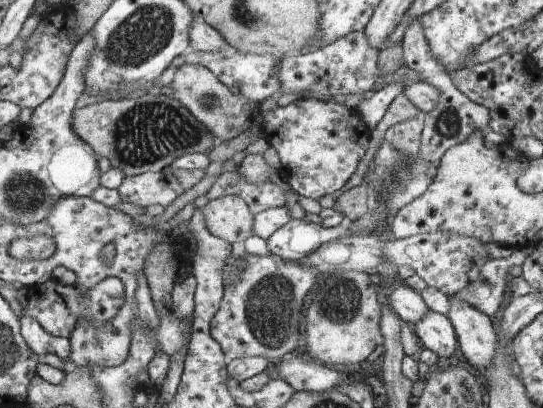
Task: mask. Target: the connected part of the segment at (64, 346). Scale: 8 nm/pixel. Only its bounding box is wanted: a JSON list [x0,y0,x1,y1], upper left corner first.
[21,317,71,359]

